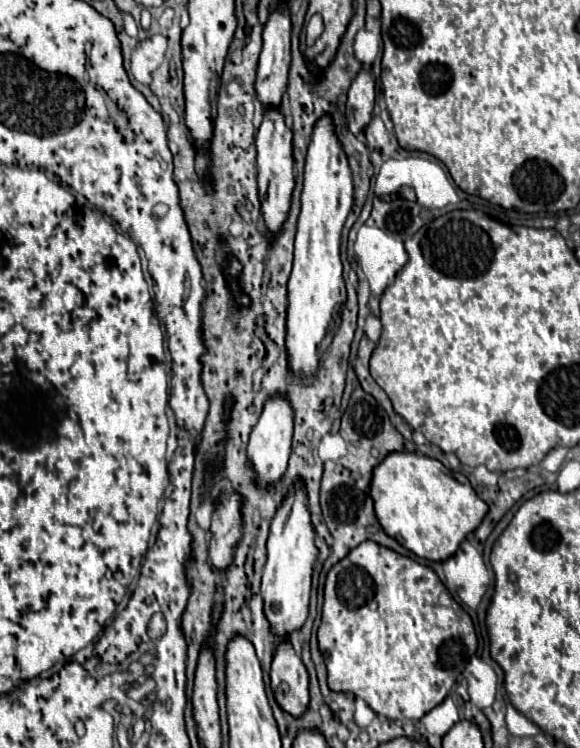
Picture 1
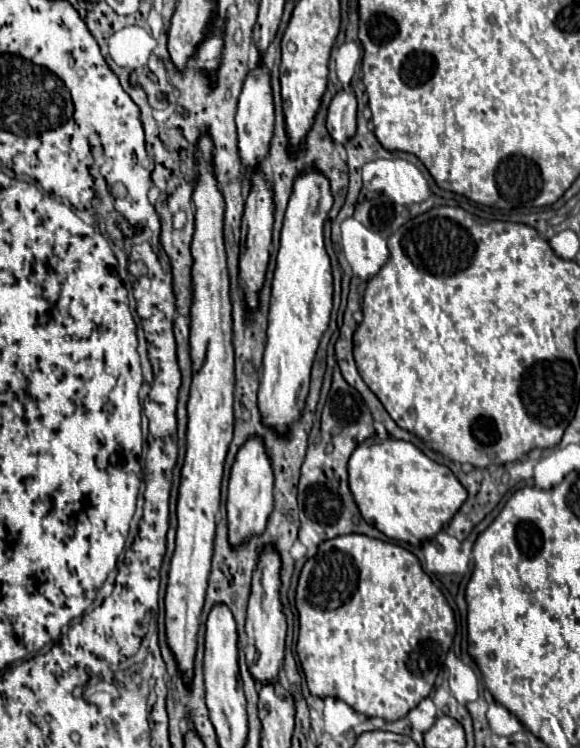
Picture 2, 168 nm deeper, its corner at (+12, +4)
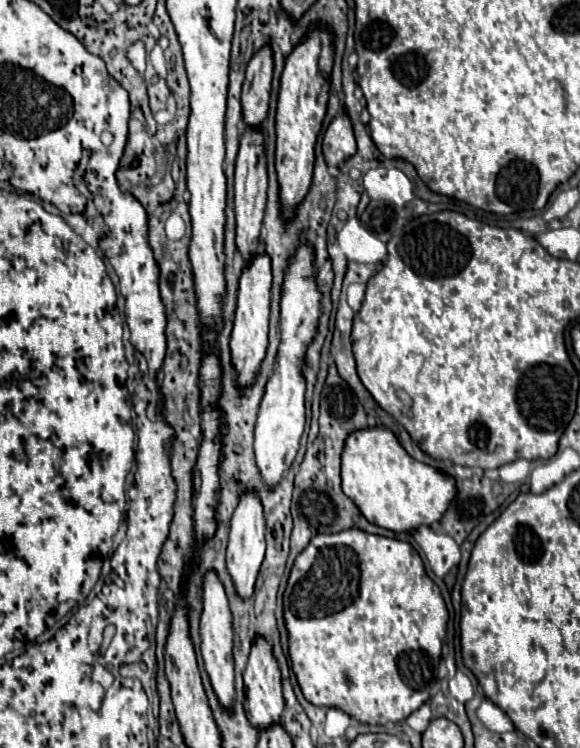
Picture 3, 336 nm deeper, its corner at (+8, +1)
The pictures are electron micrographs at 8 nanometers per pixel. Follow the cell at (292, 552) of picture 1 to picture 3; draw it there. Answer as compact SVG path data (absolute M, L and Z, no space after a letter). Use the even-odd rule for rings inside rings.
M256 638L250 650L248 666L244 670L244 686L246 686L246 700L244 700L244 710L248 722L256 730L264 730L272 724L280 722L282 710L284 710L284 698L282 698L282 684L280 684L280 668L278 662L272 654L270 644L264 638Z

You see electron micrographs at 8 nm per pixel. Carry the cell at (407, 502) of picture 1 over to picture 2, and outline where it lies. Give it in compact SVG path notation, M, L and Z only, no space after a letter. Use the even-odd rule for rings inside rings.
M366 439L348 461L348 483L364 521L388 539L422 545L432 539L468 499L456 475L428 459L418 447L400 439Z

